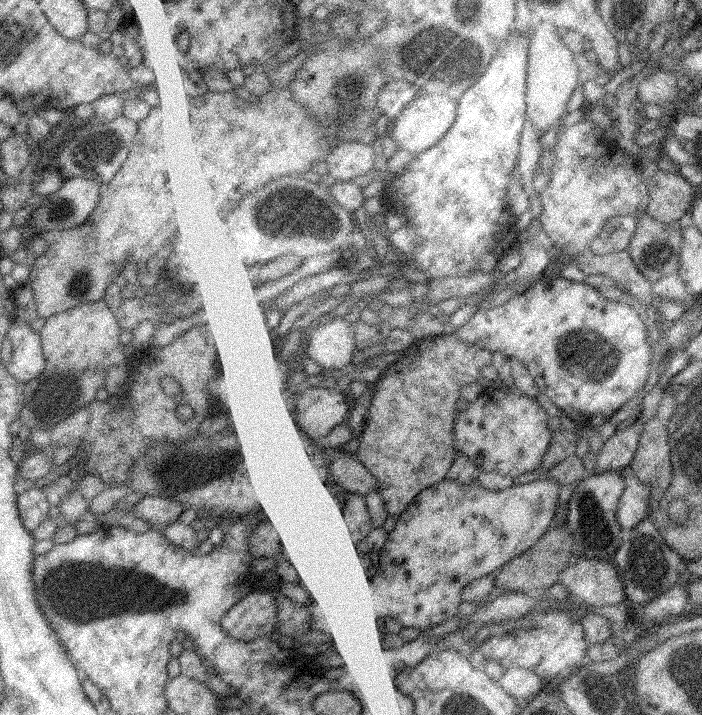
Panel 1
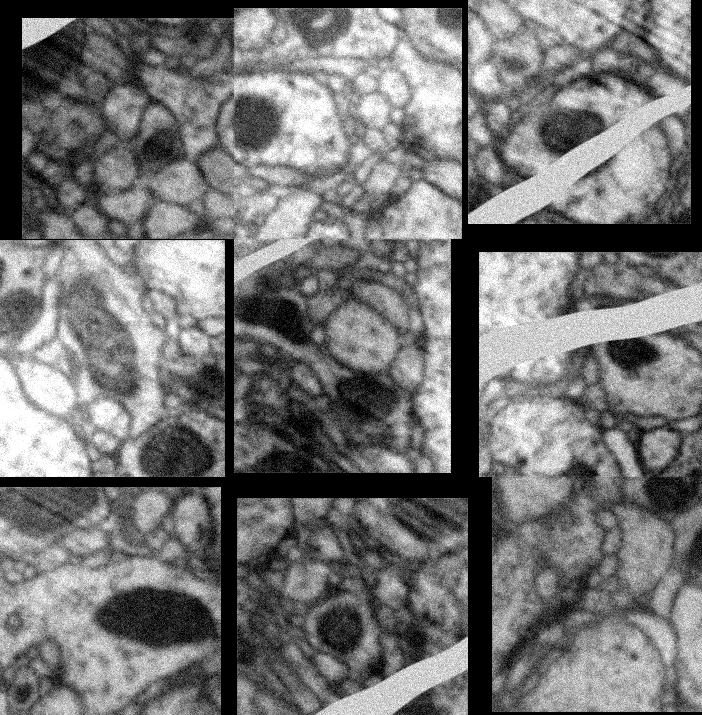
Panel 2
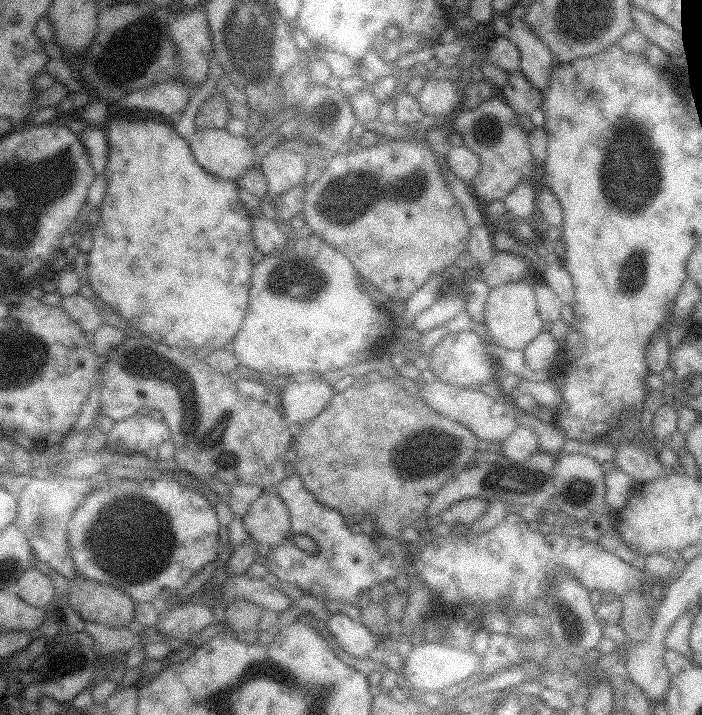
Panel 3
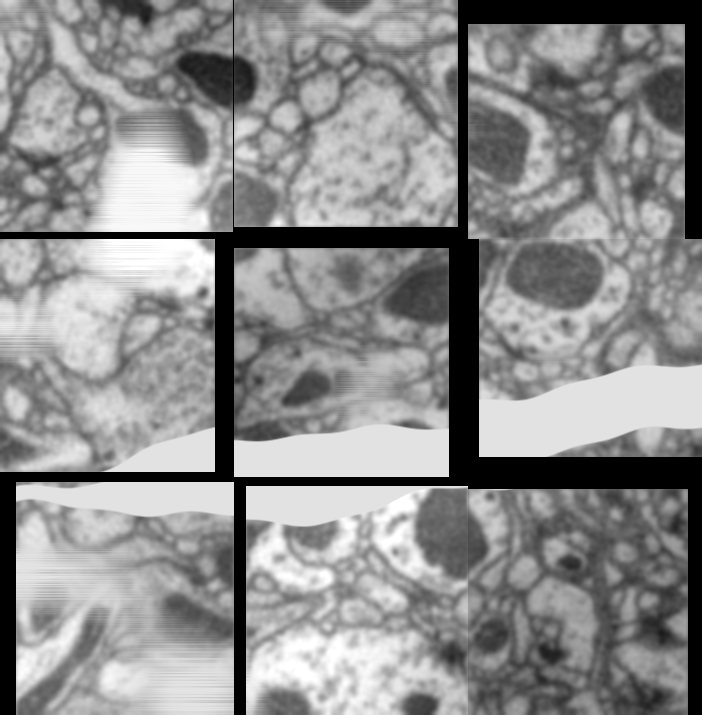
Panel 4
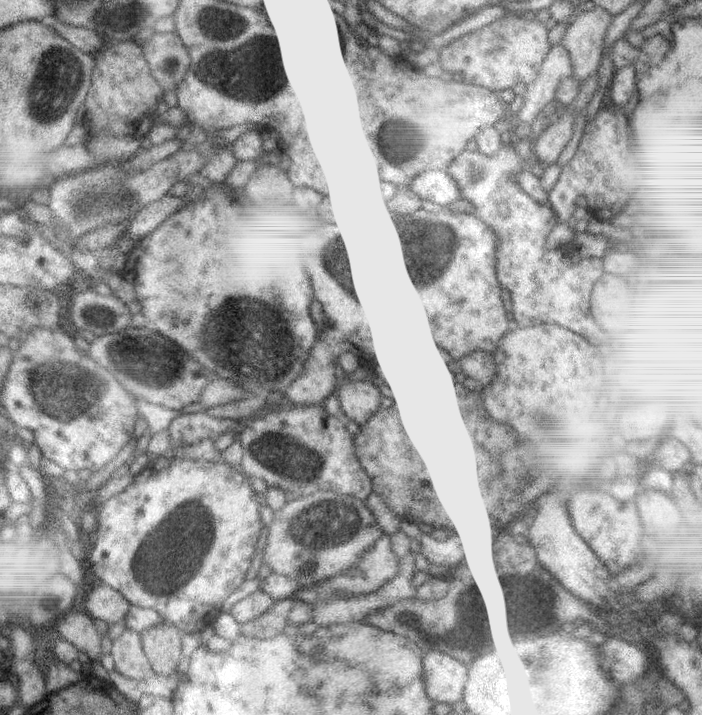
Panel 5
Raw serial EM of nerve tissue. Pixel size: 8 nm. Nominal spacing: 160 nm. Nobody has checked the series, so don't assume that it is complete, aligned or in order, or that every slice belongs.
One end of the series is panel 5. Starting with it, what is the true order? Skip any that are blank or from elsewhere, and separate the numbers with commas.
5, 4, 3, 2, 1

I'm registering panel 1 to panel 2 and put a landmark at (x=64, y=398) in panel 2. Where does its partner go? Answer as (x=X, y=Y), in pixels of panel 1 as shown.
(x=395, y=145)

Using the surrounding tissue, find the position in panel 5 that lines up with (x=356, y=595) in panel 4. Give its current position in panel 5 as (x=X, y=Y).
(x=272, y=608)

